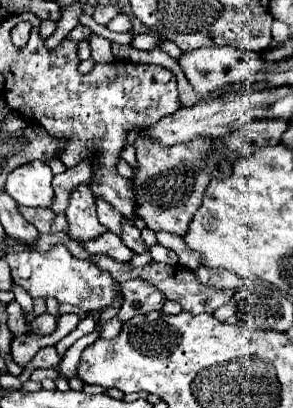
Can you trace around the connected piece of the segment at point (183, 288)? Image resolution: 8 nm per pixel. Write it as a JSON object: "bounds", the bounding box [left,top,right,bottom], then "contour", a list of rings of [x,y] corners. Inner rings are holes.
{"bounds":[49,233,235,315],"contour":[[[67,233],[49,235],[49,245],[55,245],[55,243],[65,245],[73,257],[77,257],[77,259],[89,259],[89,261],[93,261],[99,269],[109,271],[111,277],[113,277],[117,283],[125,283],[125,281],[129,281],[129,279],[143,279],[143,281],[149,281],[149,283],[155,285],[167,299],[181,303],[181,307],[183,307],[185,311],[193,313],[193,315],[213,313],[217,307],[225,305],[225,303],[233,297],[233,293],[235,293],[233,289],[217,289],[217,287],[209,287],[209,285],[199,283],[197,277],[195,277],[195,273],[189,271],[189,269],[185,269],[183,265],[165,265],[165,263],[155,263],[155,261],[151,261],[151,263],[147,263],[145,267],[133,267],[131,263],[121,263],[121,261],[115,261],[115,259],[107,257],[107,255],[93,255],[93,253],[85,251],[83,245],[79,245],[77,241],[73,241]]]}

